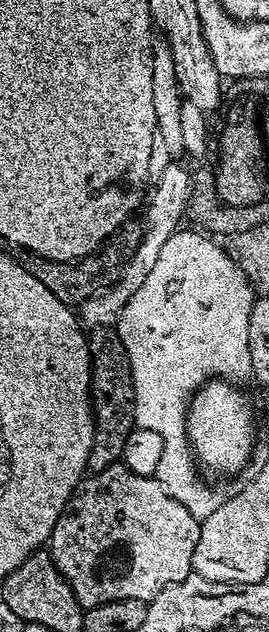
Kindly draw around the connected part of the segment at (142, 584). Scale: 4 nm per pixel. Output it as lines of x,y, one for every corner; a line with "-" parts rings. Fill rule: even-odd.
122,471
123,473
115,473
83,506
80,507
79,513
83,518
79,521
79,526
75,529
75,534
67,541
67,546
59,553
59,561
57,560
57,568
67,582
73,587
77,599
82,601
84,606
94,607
96,605
109,605
114,601
125,601
127,599
137,599
148,603
154,602
154,597
158,593
163,593
167,588
178,587
192,576
195,568
195,552
199,547
199,539
201,536
201,521
187,510
186,504
182,500
179,501
175,497
167,494
168,486
158,481
155,476
142,477
130,471

